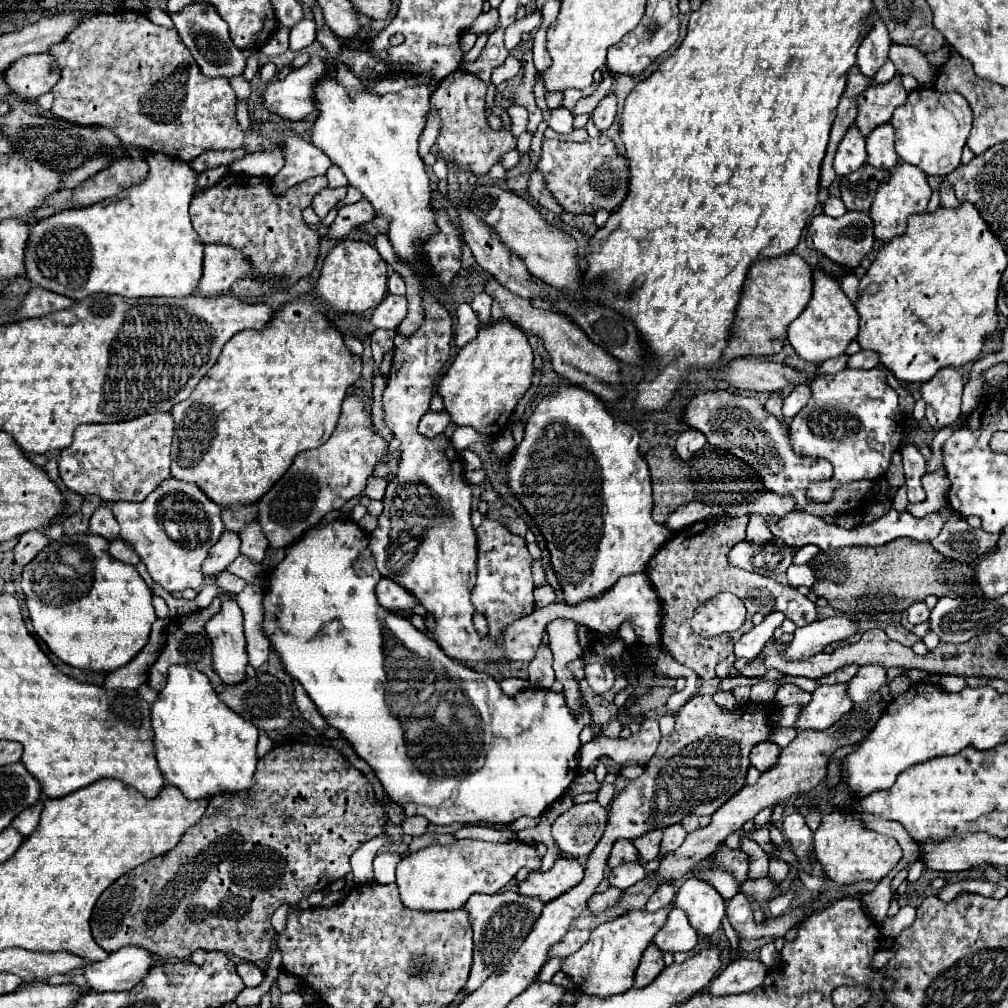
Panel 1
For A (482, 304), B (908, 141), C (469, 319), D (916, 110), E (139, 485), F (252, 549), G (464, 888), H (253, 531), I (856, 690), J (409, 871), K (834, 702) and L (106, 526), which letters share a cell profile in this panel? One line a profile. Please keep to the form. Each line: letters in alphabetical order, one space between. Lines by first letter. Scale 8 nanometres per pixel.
A
B D
C
E
F H
G J
I
K
L

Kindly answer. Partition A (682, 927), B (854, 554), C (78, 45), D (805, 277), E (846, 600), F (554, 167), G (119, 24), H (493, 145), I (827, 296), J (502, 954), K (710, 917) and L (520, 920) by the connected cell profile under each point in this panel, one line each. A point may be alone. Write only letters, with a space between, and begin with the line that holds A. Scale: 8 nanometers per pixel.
A
B E
C G
D
F
H
I
J L
K

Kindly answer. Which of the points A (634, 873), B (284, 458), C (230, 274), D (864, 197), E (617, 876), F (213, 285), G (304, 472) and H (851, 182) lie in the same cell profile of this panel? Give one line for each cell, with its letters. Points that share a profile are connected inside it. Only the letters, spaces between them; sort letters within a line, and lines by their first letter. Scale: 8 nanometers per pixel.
A E
B
C F
D H
G

